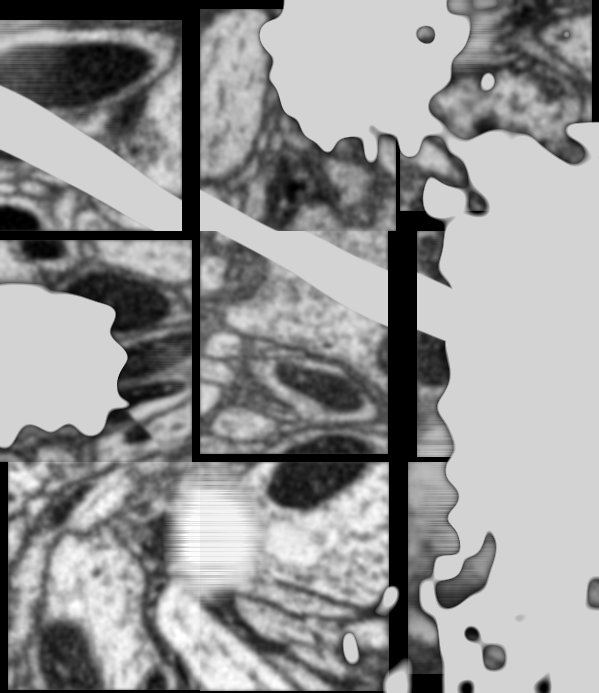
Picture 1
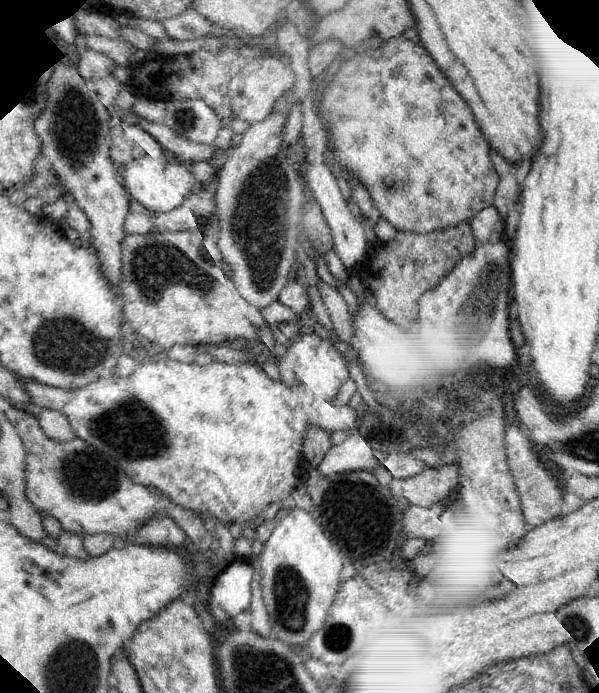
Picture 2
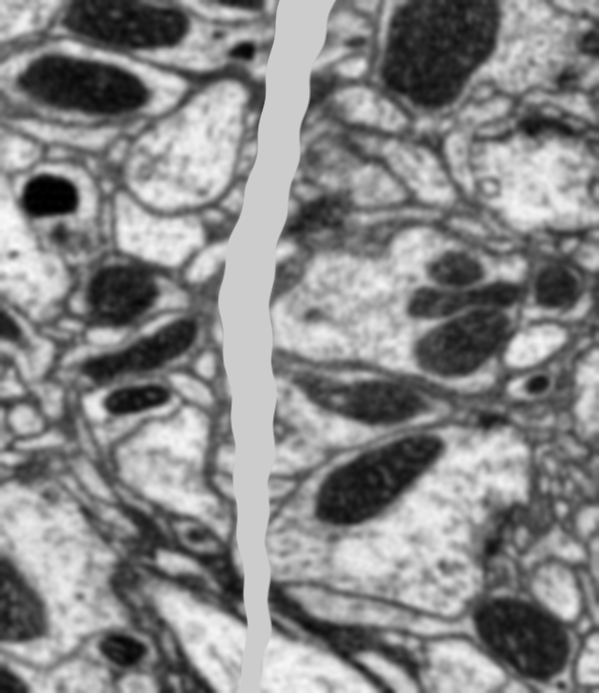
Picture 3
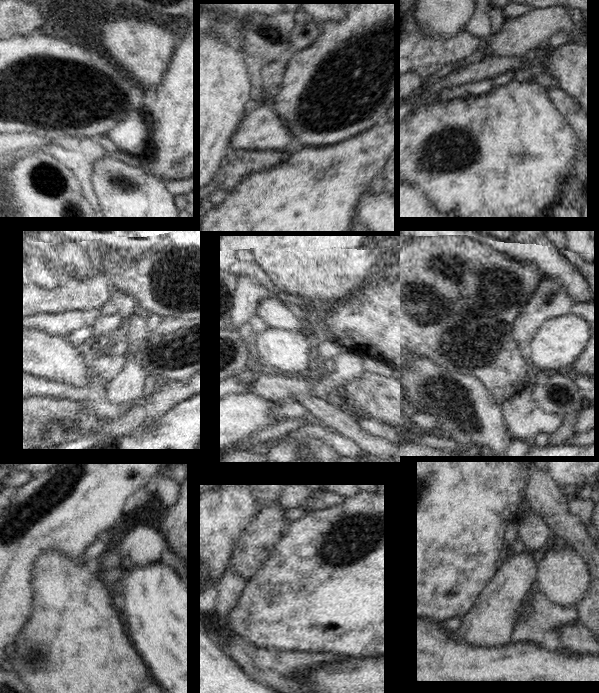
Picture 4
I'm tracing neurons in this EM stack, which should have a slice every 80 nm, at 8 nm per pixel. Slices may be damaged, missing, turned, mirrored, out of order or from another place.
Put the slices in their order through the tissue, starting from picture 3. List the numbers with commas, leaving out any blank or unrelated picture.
3, 1, 4, 2

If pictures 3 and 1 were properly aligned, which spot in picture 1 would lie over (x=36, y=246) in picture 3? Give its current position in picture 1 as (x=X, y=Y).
(x=18, y=256)

